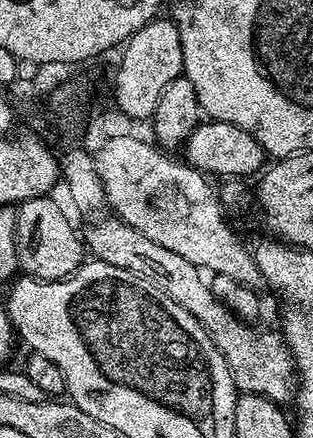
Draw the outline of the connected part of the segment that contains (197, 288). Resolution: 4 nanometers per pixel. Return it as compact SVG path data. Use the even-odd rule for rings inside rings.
M98 217L93 220L98 220L98 222L91 223L86 230L83 230L83 241L88 253L96 261L115 264L115 268L123 268L127 272L155 284L155 288L159 288L159 292L163 292L163 296L171 296L171 300L175 300L175 304L179 304L179 308L187 308L187 312L191 312L191 316L195 316L195 320L199 320L199 324L205 329L207 336L211 336L215 348L219 348L223 360L227 360L227 368L233 374L233 382L241 394L258 394L278 404L292 403L297 389L297 375L293 358L289 355L285 339L281 337L280 333L276 329L256 330L253 324L234 314L220 298L213 294L210 283L205 278L201 279L202 271L195 264L191 264L191 260L183 260L183 256L178 256L176 252L170 252L168 248L155 244L155 240L147 240L147 236L143 236L143 232L131 228L121 218L108 217Z

